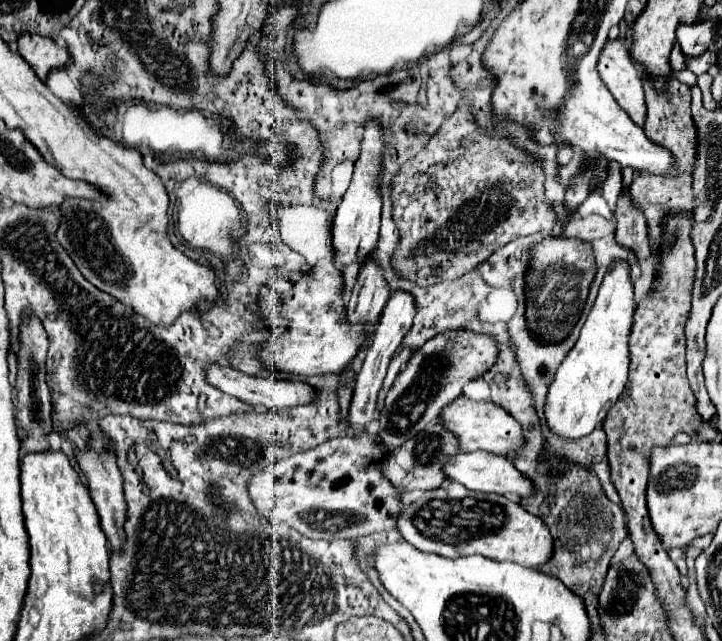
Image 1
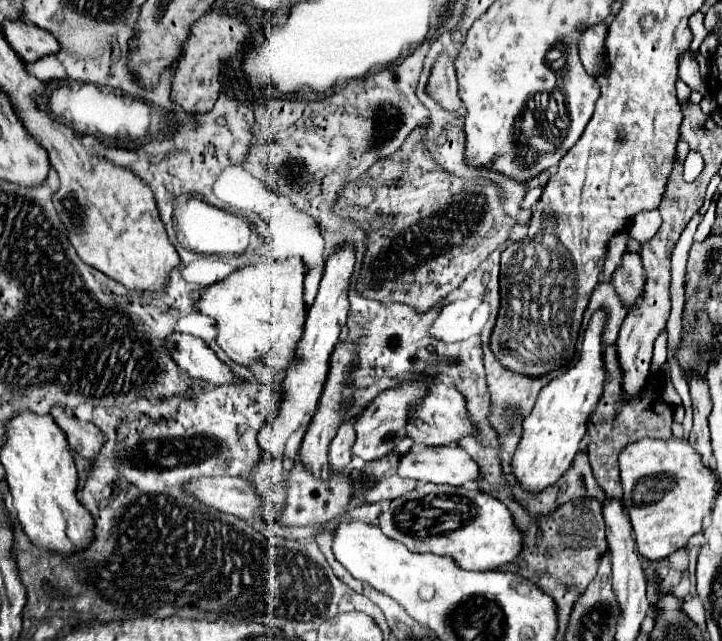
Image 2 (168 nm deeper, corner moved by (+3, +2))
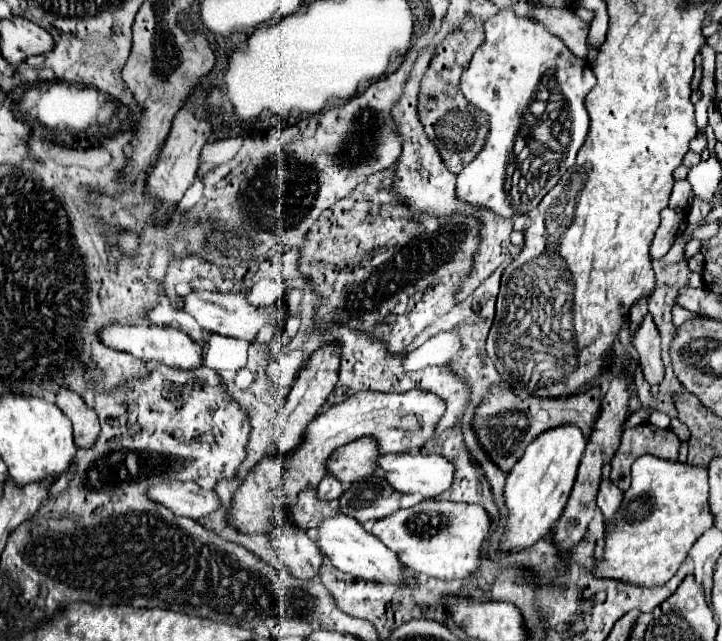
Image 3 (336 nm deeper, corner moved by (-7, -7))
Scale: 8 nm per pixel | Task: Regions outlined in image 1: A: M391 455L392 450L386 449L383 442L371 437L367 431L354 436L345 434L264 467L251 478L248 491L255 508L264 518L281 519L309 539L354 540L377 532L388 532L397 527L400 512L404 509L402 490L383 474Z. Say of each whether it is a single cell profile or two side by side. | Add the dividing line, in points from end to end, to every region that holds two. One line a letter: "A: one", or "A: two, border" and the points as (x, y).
A: one

